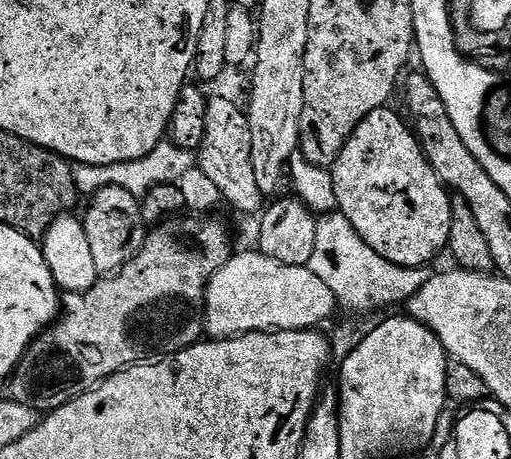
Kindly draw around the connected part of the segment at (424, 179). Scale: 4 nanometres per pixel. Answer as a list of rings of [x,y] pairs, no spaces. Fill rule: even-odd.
[[[392,107],[375,109],[358,123],[354,135],[342,147],[342,155],[338,155],[336,164],[331,166],[336,209],[366,239],[382,259],[390,259],[390,263],[398,263],[398,267],[423,269],[431,266],[431,261],[441,252],[445,252],[450,239],[451,196],[449,190],[440,182],[436,172],[425,159],[424,152],[409,122],[404,121],[392,110]]]

